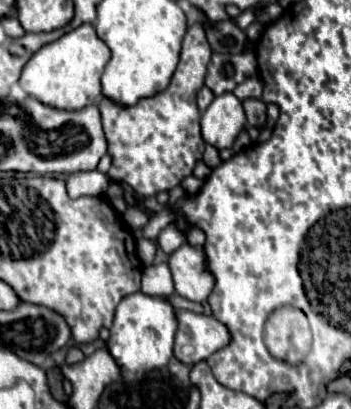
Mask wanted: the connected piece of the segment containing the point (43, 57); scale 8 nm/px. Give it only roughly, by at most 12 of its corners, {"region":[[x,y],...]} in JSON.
{"region":[[91,23],[47,43],[19,85],[57,109],[101,97],[111,51]]}

